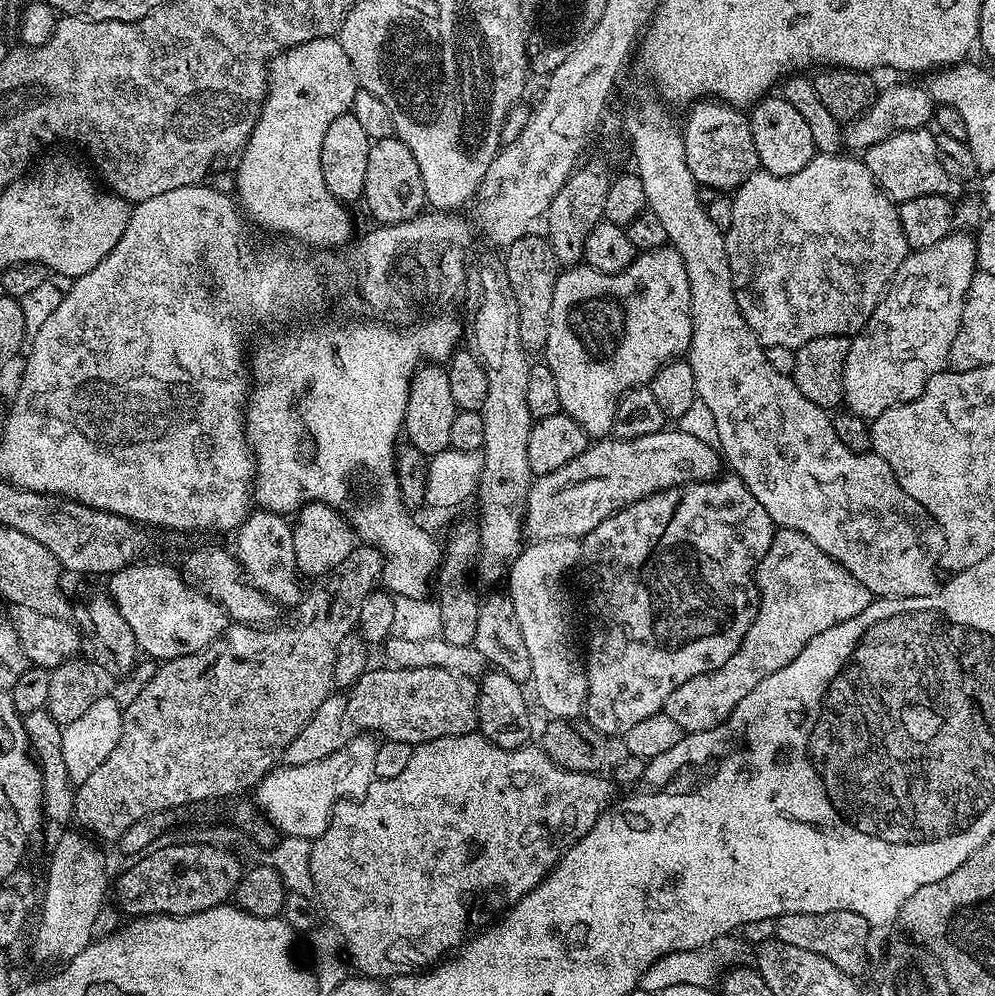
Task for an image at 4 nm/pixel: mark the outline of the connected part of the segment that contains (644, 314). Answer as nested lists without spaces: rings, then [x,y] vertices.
[[[665,246],[650,252],[640,252],[635,260],[618,274],[602,274],[598,270],[587,266],[568,266],[556,277],[554,286],[554,306],[550,306],[550,334],[546,338],[542,349],[543,359],[550,366],[550,374],[554,374],[554,382],[558,382],[558,402],[560,411],[565,412],[578,426],[582,426],[584,433],[590,438],[604,438],[611,433],[616,407],[621,398],[627,394],[629,388],[643,388],[651,385],[654,374],[664,364],[677,359],[687,349],[692,341],[692,311],[690,310],[690,278],[686,278],[686,266],[676,249]]]

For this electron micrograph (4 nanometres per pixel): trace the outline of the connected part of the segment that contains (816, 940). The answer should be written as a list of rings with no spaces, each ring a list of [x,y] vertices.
[[[834,910],[830,914],[784,914],[774,921],[775,939],[786,942],[786,946],[798,946],[802,950],[810,950],[810,954],[818,954],[826,958],[826,962],[834,962],[838,970],[853,978],[868,964],[868,940],[870,929],[862,914],[854,914],[850,910]]]

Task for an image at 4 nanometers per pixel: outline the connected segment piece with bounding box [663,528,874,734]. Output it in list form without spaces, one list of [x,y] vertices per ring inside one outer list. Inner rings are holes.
[[[789,528],[773,531],[770,550],[766,550],[766,558],[756,567],[756,588],[760,591],[760,605],[734,658],[722,662],[718,670],[682,682],[682,686],[666,698],[663,711],[682,726],[685,734],[714,730],[714,726],[726,722],[734,706],[738,706],[762,678],[770,678],[770,674],[782,670],[782,666],[790,666],[790,662],[802,654],[810,638],[822,634],[822,630],[830,630],[830,626],[838,626],[838,622],[846,622],[846,618],[854,618],[854,614],[862,614],[874,599],[872,592],[866,590],[850,570],[830,558],[830,554],[818,550],[806,534]]]

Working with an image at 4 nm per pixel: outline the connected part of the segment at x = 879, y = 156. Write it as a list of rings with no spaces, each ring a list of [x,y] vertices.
[[[915,128],[905,132],[895,132],[882,142],[863,149],[864,165],[876,179],[880,189],[887,196],[899,202],[910,198],[922,198],[922,194],[938,194],[951,197],[954,181],[946,170],[942,170],[942,162],[938,162],[938,146],[936,136],[928,128]]]

